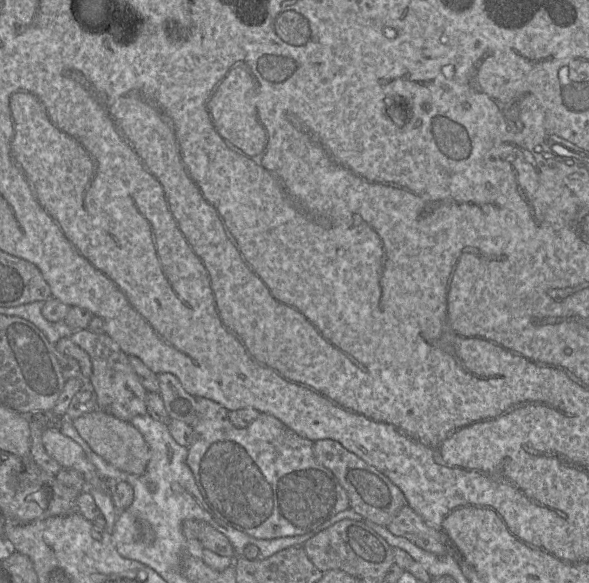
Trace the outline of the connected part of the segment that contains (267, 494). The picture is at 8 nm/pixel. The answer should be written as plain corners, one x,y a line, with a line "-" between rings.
196,397
198,422
193,427
194,442
188,448
187,464
192,470
196,484
203,496
208,509
214,514
220,524
226,524
238,531
244,532
257,539
274,539
303,535
316,529
337,513
350,508
350,501
345,489
337,477
328,468
324,467
315,457
313,444
309,439
301,437
278,418
270,414
260,413
259,417
245,428
236,428
229,420
228,410
219,403
203,397

